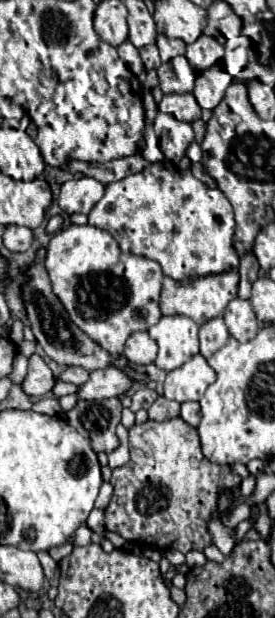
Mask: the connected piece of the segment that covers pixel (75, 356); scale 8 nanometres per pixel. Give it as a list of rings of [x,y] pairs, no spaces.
[[[41,248],[37,252],[37,262],[27,270],[27,284],[23,286],[23,300],[25,300],[25,308],[27,308],[27,316],[29,316],[29,322],[31,322],[31,330],[37,338],[37,342],[41,344],[41,348],[45,350],[45,354],[49,358],[53,358],[57,364],[61,366],[81,366],[85,370],[99,370],[99,368],[109,368],[109,366],[115,366],[119,370],[123,370],[129,380],[133,382],[141,382],[141,384],[147,384],[149,382],[149,376],[143,374],[143,372],[135,372],[127,358],[123,354],[109,354],[107,350],[103,350],[95,340],[91,340],[85,332],[81,332],[81,328],[77,328],[69,314],[65,312],[63,304],[59,302],[59,298],[53,294],[51,290],[51,282],[49,282],[49,276],[45,272],[45,248]]]

